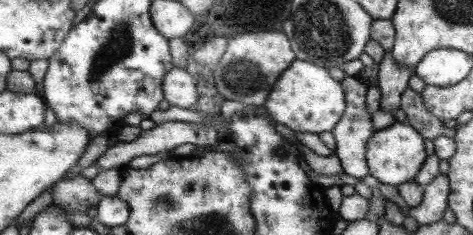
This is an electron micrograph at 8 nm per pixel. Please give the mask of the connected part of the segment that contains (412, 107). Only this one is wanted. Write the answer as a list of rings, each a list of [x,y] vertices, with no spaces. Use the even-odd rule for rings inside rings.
[[[412,89],[404,91],[399,108],[406,115],[405,122],[411,125],[412,128],[415,128],[415,132],[418,132],[420,137],[423,137],[425,140],[432,140],[436,136],[453,139],[455,134],[454,128],[445,128],[442,120],[434,118],[426,110],[420,93],[414,92]]]

